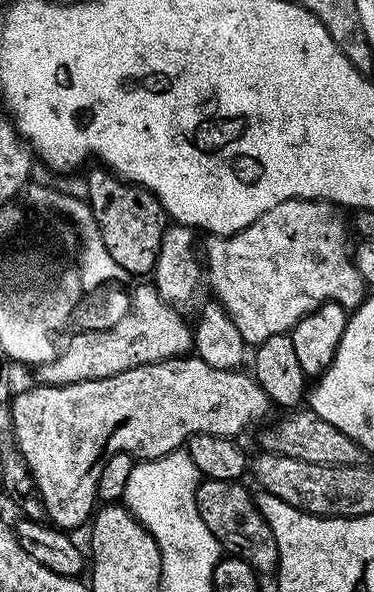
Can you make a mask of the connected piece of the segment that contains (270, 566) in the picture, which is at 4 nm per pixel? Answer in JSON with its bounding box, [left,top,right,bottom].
[197,478,279,576]

